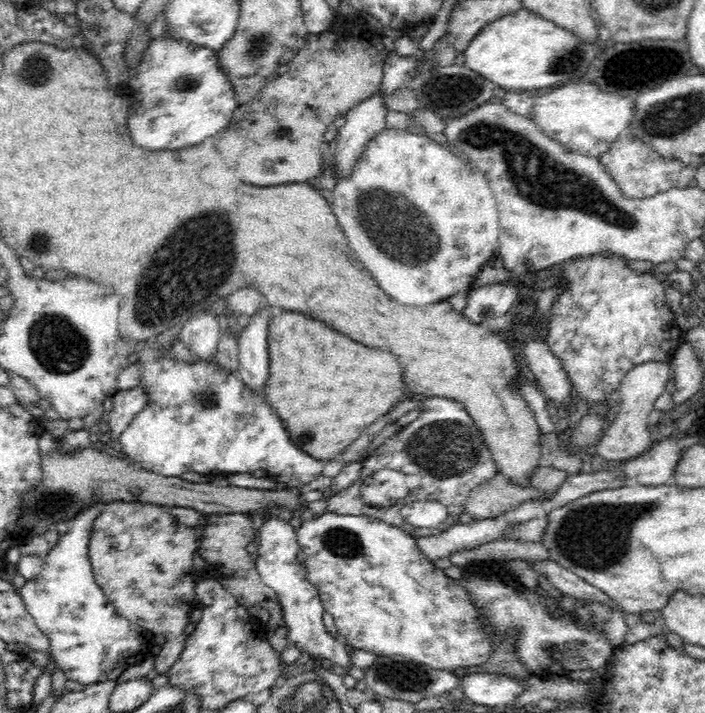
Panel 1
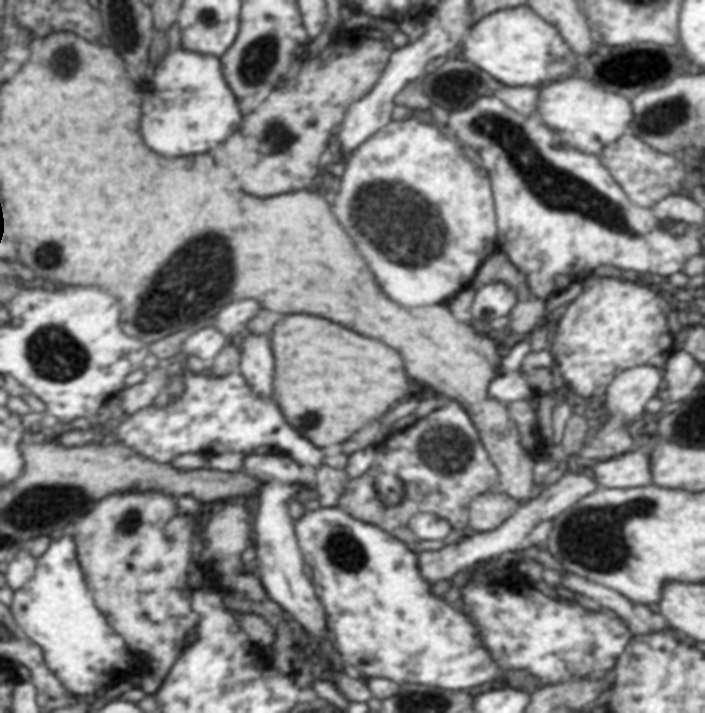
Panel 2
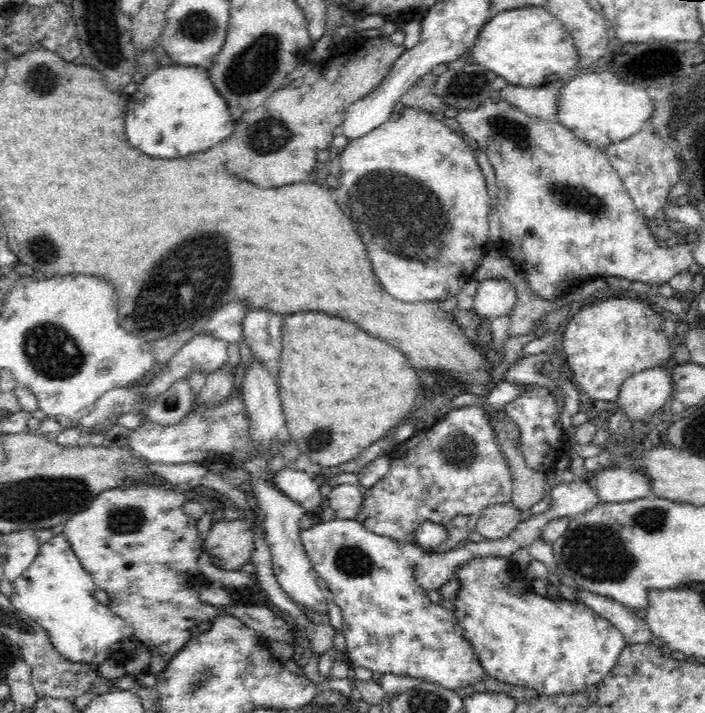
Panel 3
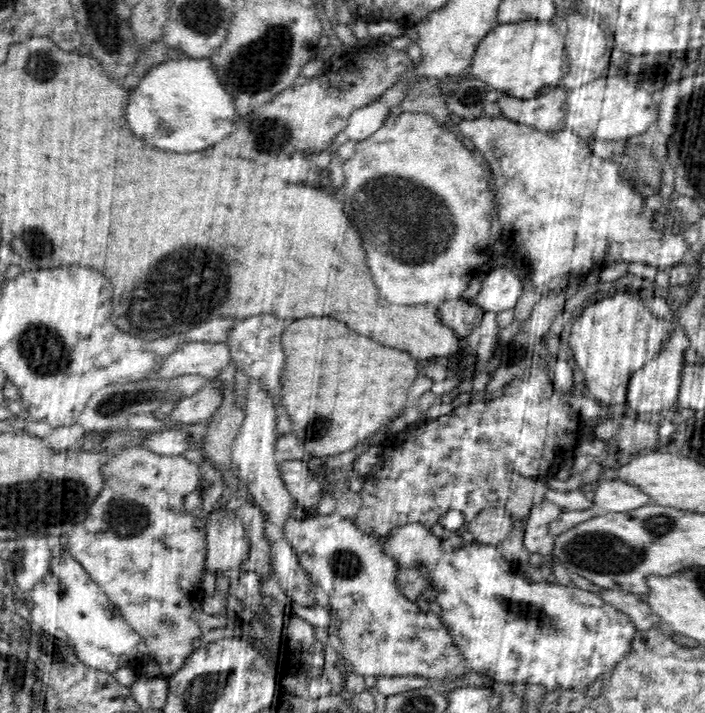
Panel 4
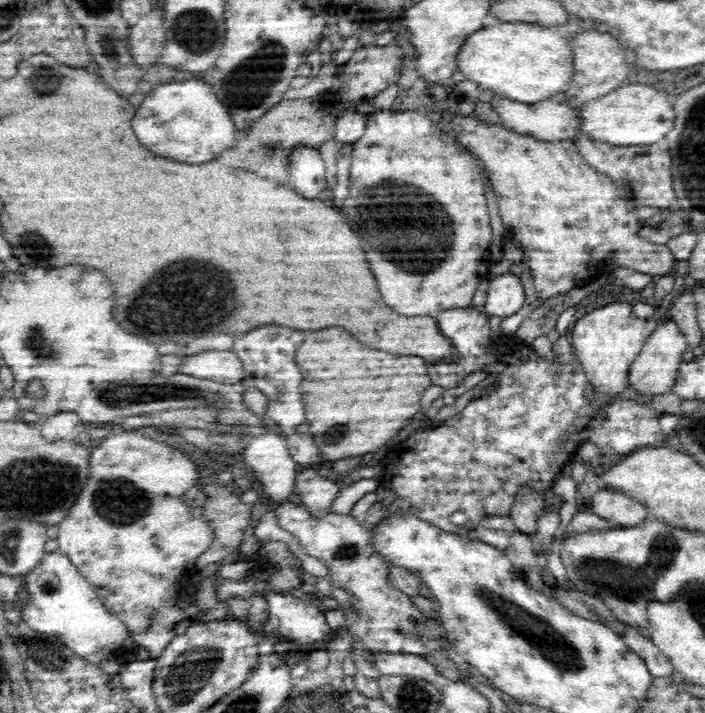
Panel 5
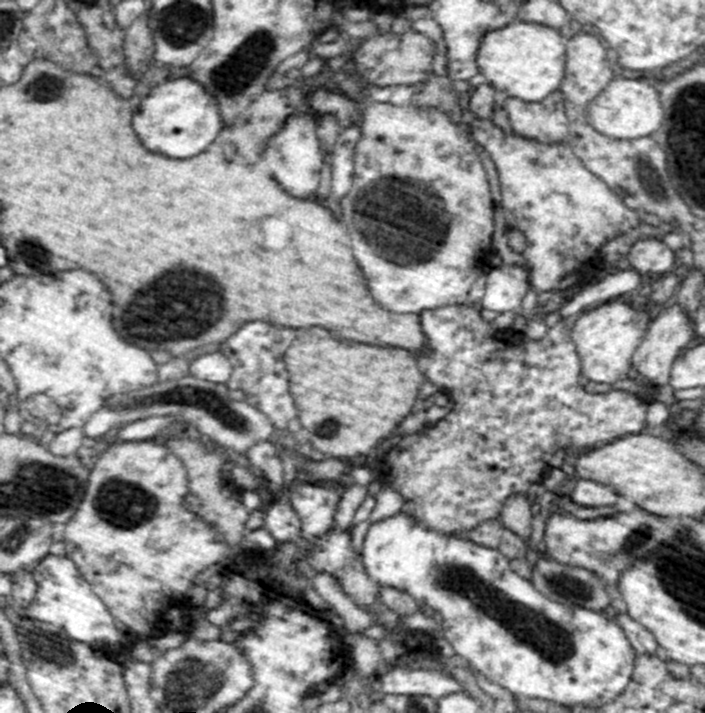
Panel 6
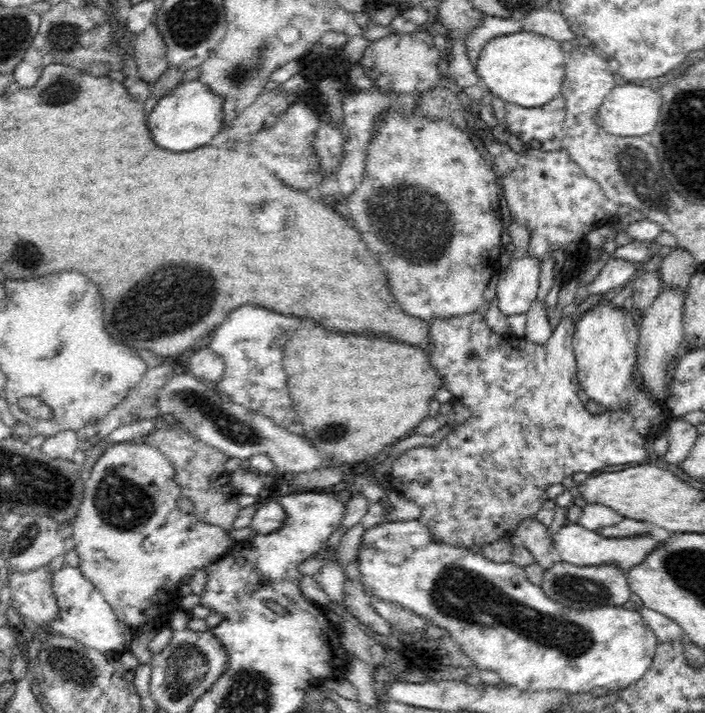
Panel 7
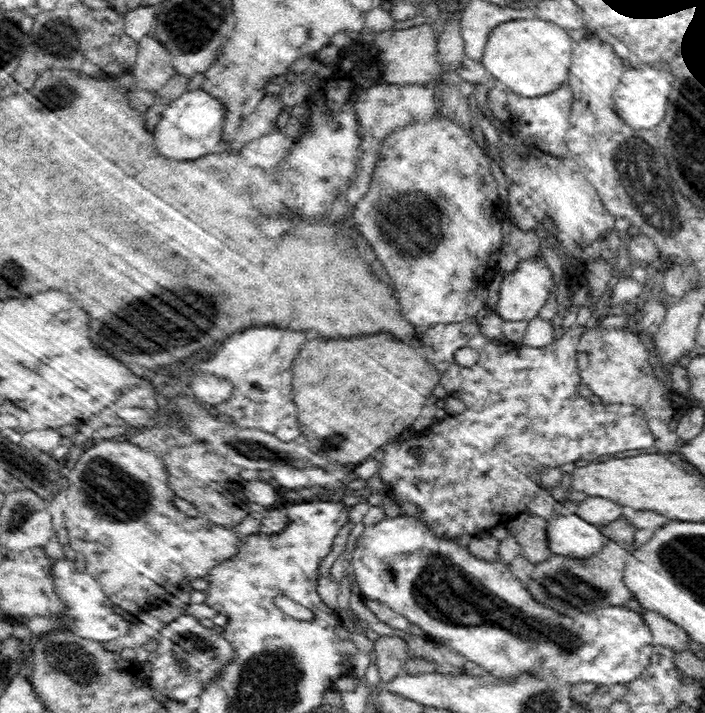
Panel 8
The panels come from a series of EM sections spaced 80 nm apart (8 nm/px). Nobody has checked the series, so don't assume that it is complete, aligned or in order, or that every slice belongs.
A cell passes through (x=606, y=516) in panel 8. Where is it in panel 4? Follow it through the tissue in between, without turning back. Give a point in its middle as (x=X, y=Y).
(x=613, y=496)

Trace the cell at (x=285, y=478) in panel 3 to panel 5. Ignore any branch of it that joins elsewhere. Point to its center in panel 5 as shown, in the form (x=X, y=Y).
(x=317, y=495)

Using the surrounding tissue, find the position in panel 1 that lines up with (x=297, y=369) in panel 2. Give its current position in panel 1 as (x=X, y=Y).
(x=294, y=383)

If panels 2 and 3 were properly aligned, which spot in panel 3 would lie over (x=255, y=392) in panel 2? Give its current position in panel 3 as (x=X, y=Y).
(x=259, y=409)

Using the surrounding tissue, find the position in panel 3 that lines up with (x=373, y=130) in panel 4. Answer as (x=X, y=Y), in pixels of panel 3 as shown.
(x=371, y=125)

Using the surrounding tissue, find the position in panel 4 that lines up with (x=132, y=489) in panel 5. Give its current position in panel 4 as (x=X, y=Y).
(x=134, y=498)

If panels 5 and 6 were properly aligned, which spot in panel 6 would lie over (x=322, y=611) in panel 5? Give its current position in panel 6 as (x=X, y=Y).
(x=327, y=637)

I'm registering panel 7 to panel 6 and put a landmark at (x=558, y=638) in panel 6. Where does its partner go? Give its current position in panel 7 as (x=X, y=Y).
(x=576, y=632)

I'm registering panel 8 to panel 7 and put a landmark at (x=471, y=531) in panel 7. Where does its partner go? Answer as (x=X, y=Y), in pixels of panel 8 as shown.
(x=459, y=522)

